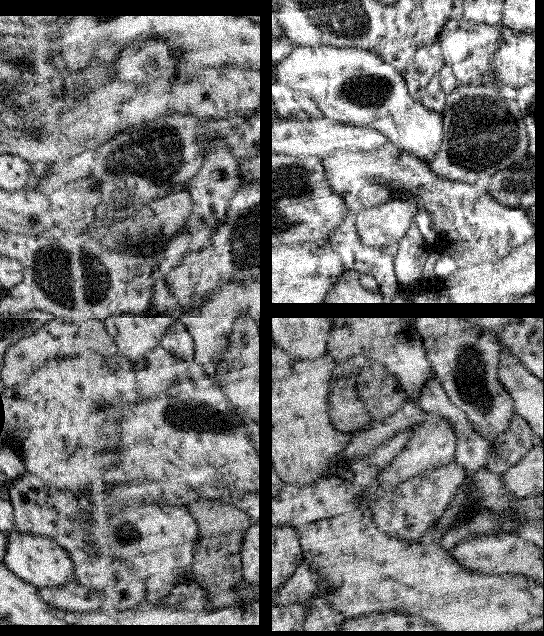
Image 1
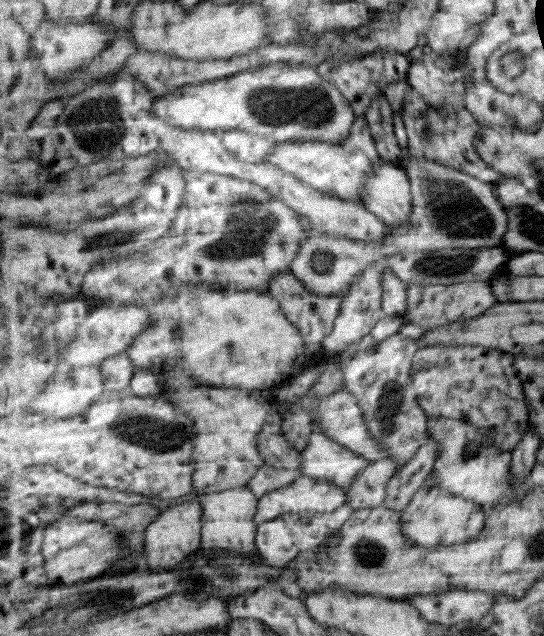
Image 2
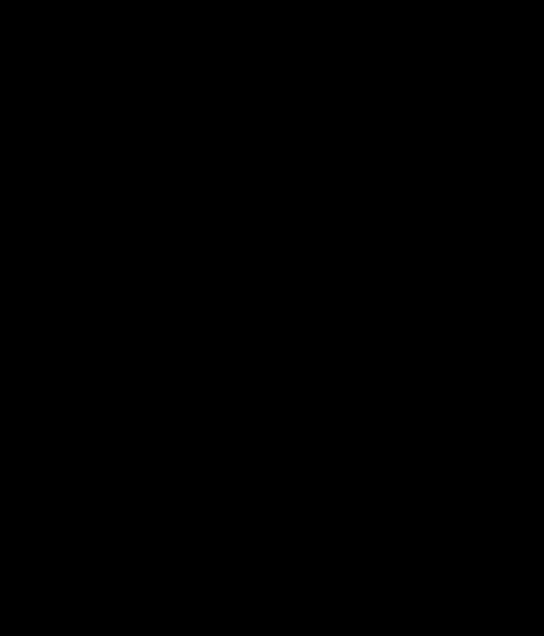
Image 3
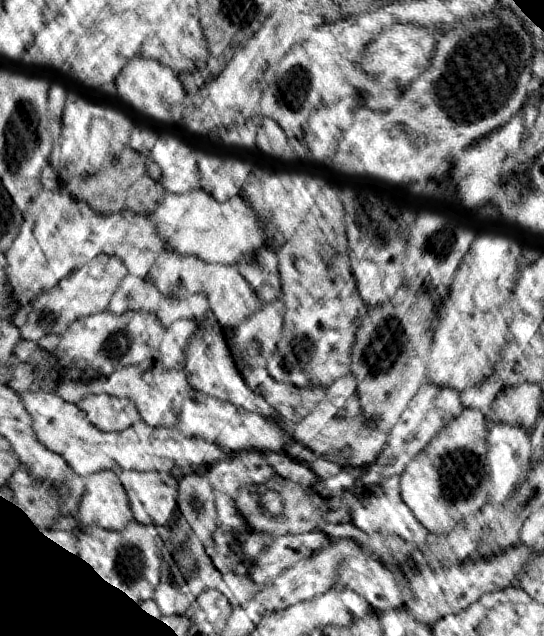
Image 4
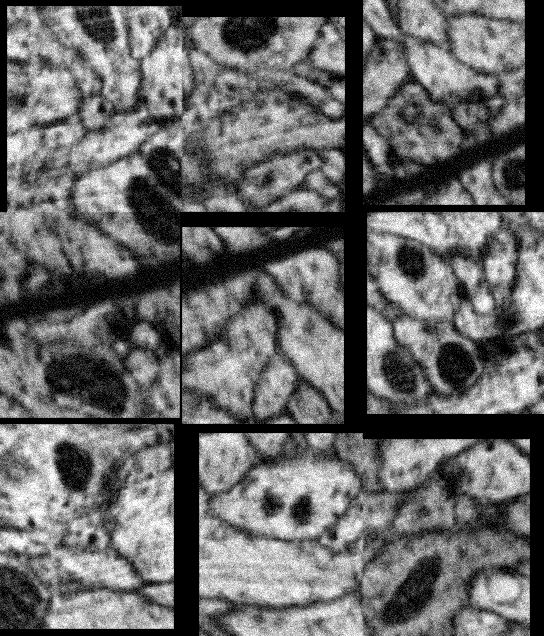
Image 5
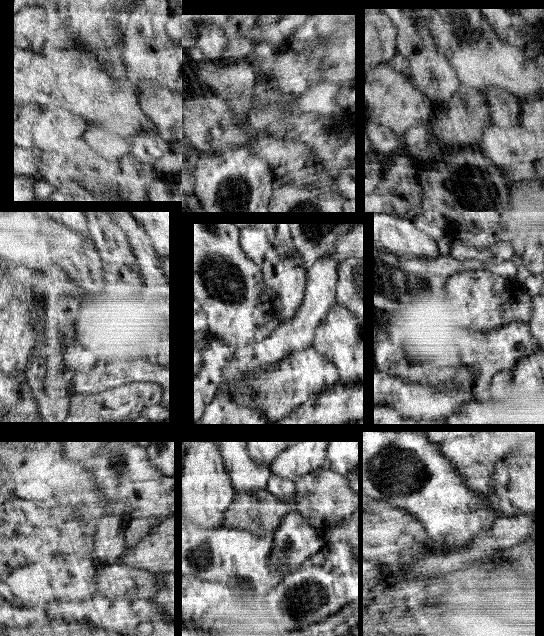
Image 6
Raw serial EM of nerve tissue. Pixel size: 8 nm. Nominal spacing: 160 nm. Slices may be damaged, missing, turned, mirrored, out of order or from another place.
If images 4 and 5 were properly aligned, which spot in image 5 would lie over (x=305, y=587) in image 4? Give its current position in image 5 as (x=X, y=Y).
(x=452, y=23)

